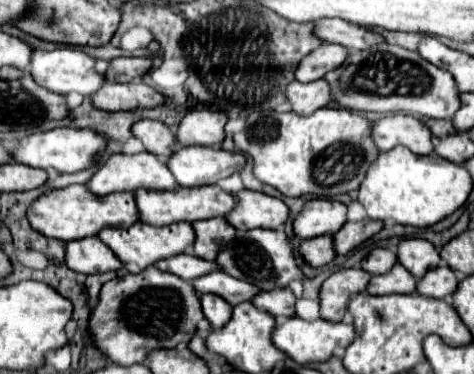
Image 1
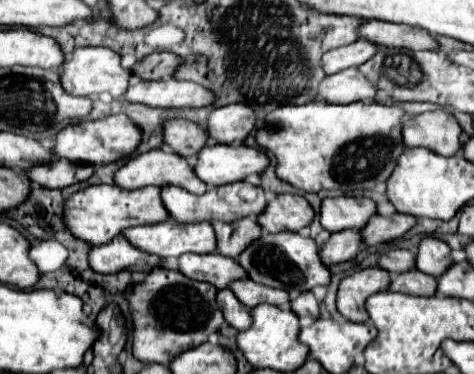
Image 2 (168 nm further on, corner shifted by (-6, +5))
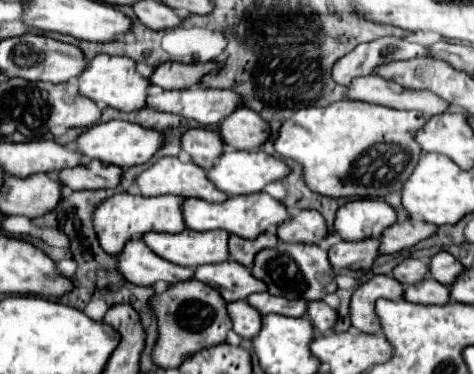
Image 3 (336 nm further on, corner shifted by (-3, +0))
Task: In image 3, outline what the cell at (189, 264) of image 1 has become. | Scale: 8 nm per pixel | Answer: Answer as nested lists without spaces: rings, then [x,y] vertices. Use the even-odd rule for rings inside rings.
[[[233,259],[217,265],[201,265],[195,269],[195,277],[201,283],[209,283],[217,291],[221,291],[227,303],[247,299],[251,293],[257,291],[267,291],[265,283],[261,283],[257,277],[251,275],[247,267]]]

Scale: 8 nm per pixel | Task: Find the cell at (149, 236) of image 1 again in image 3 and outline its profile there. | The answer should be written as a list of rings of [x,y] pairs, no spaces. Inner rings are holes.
[[[193,231],[181,233],[145,233],[143,241],[163,259],[183,267],[199,267],[207,263],[229,261],[229,235],[225,231]]]

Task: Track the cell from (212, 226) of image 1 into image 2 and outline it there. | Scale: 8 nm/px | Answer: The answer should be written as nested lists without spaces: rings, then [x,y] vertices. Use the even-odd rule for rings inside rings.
[[[254,216],[238,218],[236,222],[210,222],[216,232],[216,250],[222,256],[238,258],[238,254],[256,240],[262,228],[256,224]]]

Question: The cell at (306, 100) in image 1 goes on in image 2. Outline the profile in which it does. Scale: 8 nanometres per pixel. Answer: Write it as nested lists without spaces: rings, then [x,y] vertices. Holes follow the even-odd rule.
[[[348,68],[326,76],[318,86],[318,98],[328,104],[350,104],[350,102],[372,102],[376,96],[376,88],[356,70]]]

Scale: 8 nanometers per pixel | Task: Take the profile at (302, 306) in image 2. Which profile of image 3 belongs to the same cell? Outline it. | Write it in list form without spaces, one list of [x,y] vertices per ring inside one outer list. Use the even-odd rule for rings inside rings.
[[[311,301],[307,315],[309,315],[311,323],[315,325],[317,335],[325,335],[337,323],[337,311],[331,309],[325,301]]]

